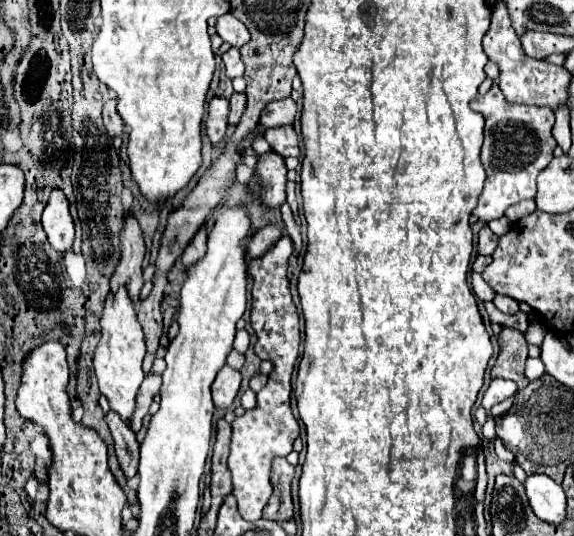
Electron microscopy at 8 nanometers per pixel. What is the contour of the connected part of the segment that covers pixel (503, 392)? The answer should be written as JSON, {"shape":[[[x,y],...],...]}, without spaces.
{"shape":[[[492,379],[490,387],[486,389],[484,397],[482,397],[482,407],[490,409],[496,403],[502,403],[504,399],[510,399],[512,395],[516,395],[518,387],[514,381],[506,381],[506,379]]]}

